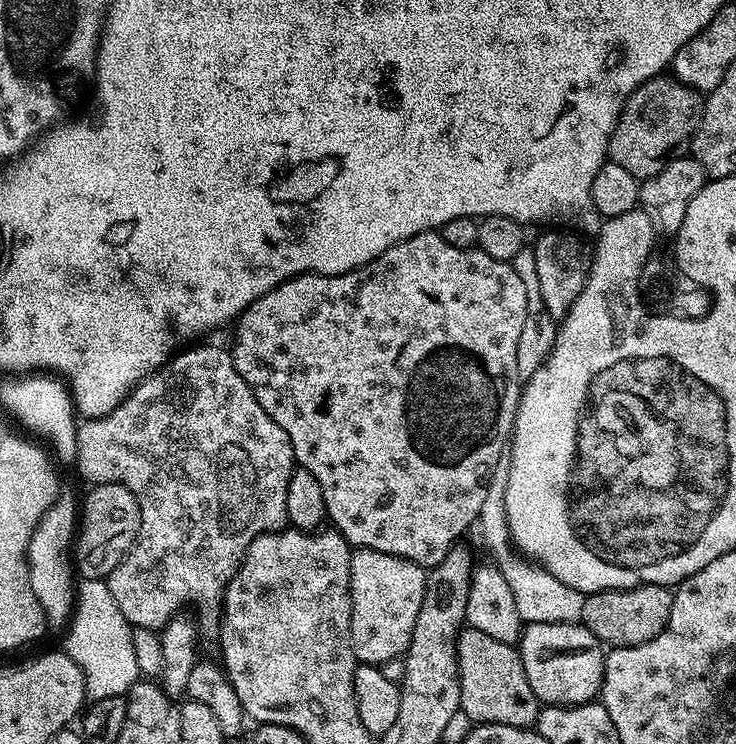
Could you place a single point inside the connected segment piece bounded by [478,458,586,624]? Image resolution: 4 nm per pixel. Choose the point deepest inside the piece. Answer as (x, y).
(546, 600)

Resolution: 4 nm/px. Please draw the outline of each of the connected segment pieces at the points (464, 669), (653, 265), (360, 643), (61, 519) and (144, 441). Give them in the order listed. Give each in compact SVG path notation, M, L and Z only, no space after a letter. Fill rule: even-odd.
M465 627L456 638L456 657L460 671L460 711L472 719L473 725L501 724L519 728L532 728L535 725L542 705L534 690L530 690L530 682L526 682L522 658L513 645L489 638L488 635L482 634L482 630Z
M658 238L646 262L642 262L642 267L638 269L636 304L640 304L640 312L644 312L644 316L652 316L652 320L701 324L712 317L712 312L716 312L716 288L704 284L704 280L696 280L696 276L684 269L684 264L680 264L680 244L677 240Z
M369 548L353 551L350 562L350 638L359 663L388 666L391 660L399 661L408 651L414 622L418 622L418 612L422 610L427 581L428 572L412 560Z
M68 488L63 489L35 528L28 547L30 584L44 610L45 621L51 629L67 627L75 607L72 549L78 532L79 513L79 499L76 500L73 492Z
M204 344L201 348L192 348L189 352L173 355L169 363L165 364L152 375L140 381L135 388L129 392L128 397L119 404L110 414L88 418L77 427L74 439L74 464L80 467L80 472L86 479L97 484L121 484L130 490L140 502L140 529L136 540L132 543L132 549L125 554L124 560L106 577L106 583L110 594L114 594L114 602L118 602L118 610L127 618L133 628L165 628L177 614L183 613L187 604L196 604L200 611L198 624L201 629L215 633L220 626L222 605L224 603L224 592L228 584L234 578L244 562L244 555L254 542L254 538L261 536L263 532L278 532L288 524L286 514L286 492L287 484L290 482L294 469L294 457L290 438L266 410L254 398L250 386L238 374L238 370L232 361L232 353L227 347L215 348L212 344Z

